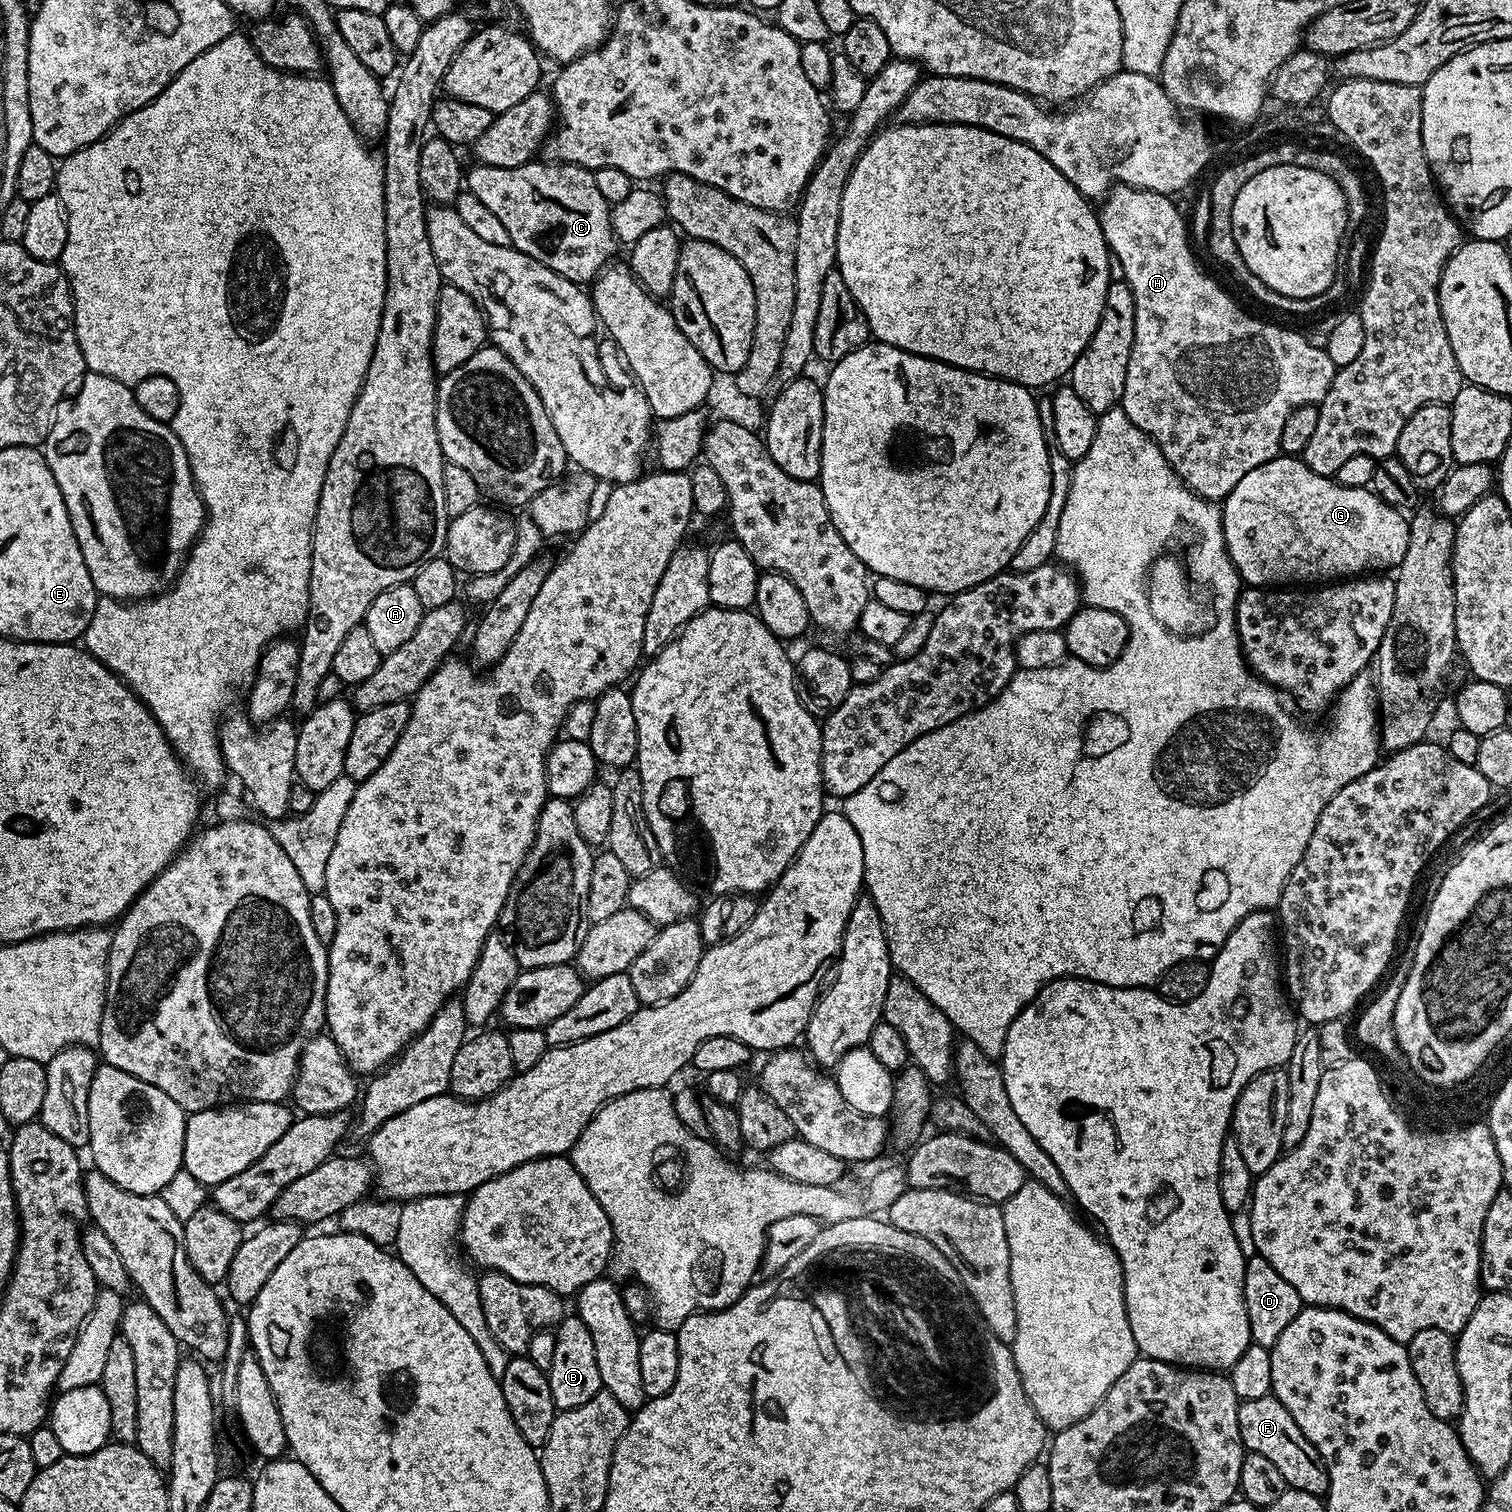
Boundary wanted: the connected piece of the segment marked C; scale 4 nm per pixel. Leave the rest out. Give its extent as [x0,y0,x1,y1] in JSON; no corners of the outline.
[466,162,618,286]

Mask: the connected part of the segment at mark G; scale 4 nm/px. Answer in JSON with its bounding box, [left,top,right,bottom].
[1222,454,1409,588]

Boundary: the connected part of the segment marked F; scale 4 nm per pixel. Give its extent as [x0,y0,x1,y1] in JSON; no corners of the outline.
[1238,1395,1328,1497]

